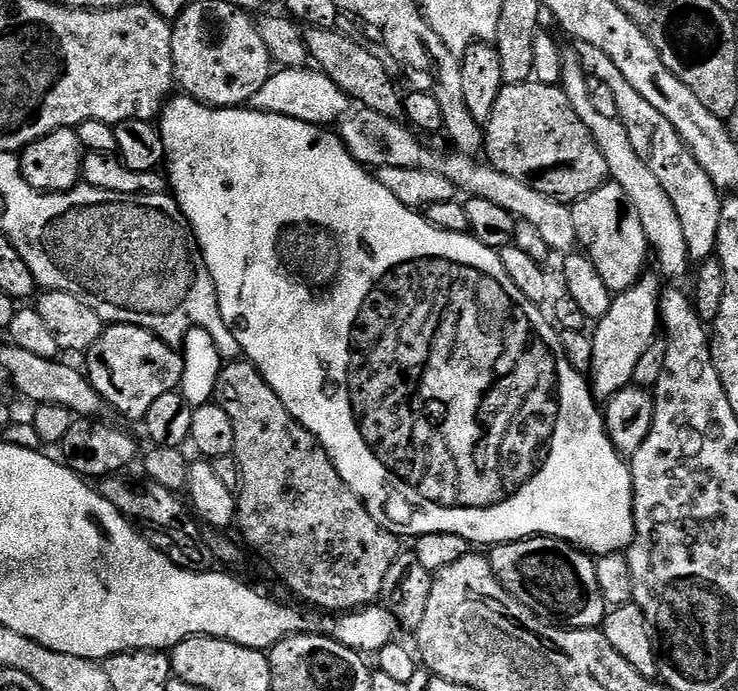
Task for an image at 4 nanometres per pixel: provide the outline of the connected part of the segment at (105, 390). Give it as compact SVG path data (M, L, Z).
M108 324L104 332L86 353L88 380L98 390L105 405L117 408L128 420L143 421L150 406L162 394L179 389L184 376L184 358L162 338L150 330L133 324Z

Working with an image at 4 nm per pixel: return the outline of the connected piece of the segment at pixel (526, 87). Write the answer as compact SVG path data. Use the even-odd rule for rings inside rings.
M504 84L494 104L493 114L486 123L484 152L487 163L493 168L502 174L510 174L510 178L528 181L538 194L546 194L555 200L581 200L610 180L602 150L598 150L590 130L586 130L574 106L570 106L570 98L566 98L563 87L554 84Z

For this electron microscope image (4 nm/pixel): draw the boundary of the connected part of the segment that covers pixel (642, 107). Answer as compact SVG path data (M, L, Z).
M579 42L574 51L582 62L585 72L589 77L601 80L606 87L612 91L616 99L618 118L626 126L626 134L630 134L630 143L633 144L638 158L650 166L654 178L662 182L662 190L670 194L670 202L674 202L674 210L678 214L678 222L682 222L682 230L686 233L686 246L688 253L692 255L693 261L703 262L716 251L716 239L718 238L718 218L720 217L720 206L722 193L719 188L710 182L710 176L690 154L690 150L682 142L678 130L670 126L670 122L664 115L658 114L626 78L622 78L622 70L610 62L610 58L602 50L590 46L590 42Z

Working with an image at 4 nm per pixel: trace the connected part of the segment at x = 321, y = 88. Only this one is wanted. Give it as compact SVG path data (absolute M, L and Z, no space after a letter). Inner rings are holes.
M305 66L303 68L280 68L273 71L266 86L262 86L258 94L254 94L250 104L260 112L273 112L282 114L286 118L298 118L302 122L332 126L349 111L350 98L325 72Z

